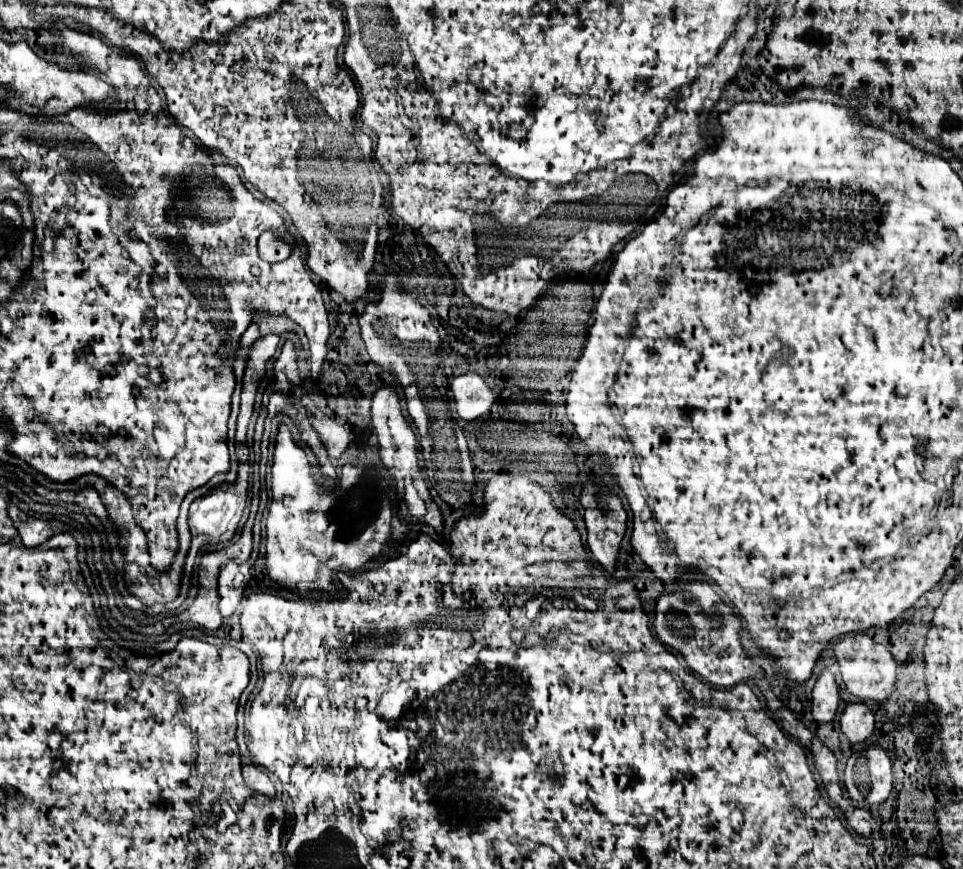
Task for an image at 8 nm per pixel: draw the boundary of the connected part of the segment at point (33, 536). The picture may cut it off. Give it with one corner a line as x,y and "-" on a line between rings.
8,505
8,517
12,519
12,523
18,529
18,535
22,539
22,545
26,545
26,547
42,545
62,527
58,521
44,521
44,519
32,519
28,515
22,515
18,509
14,509
14,505

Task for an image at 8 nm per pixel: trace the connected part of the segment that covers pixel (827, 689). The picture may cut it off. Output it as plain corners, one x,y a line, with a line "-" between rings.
824,671
812,691
812,715
816,723
832,723
836,719
836,709
840,703
840,693
830,671

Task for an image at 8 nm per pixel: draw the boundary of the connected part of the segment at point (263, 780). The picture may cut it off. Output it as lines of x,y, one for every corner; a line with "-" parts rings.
242,765
242,775
244,775
244,783
254,793
274,797
274,783
272,783
270,775
264,769
258,769
254,765

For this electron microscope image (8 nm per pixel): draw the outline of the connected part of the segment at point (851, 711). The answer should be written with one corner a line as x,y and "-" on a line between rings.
846,703
846,709
840,719
842,733
850,743
864,743
874,733
874,713
864,703

